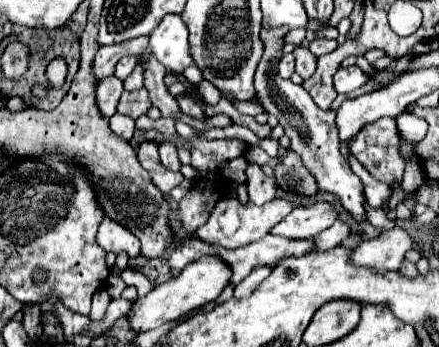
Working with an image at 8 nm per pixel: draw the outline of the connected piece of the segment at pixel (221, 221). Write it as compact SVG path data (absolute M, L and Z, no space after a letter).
M220 198L208 218L208 222L196 230L198 238L214 244L214 246L222 246L222 248L238 248L238 246L246 246L250 242L258 242L264 236L270 234L270 230L282 222L282 218L286 218L286 214L290 214L294 210L294 204L284 200L284 198L274 198L270 202L266 202L264 206L254 206L254 202L246 202L242 204L238 198Z

